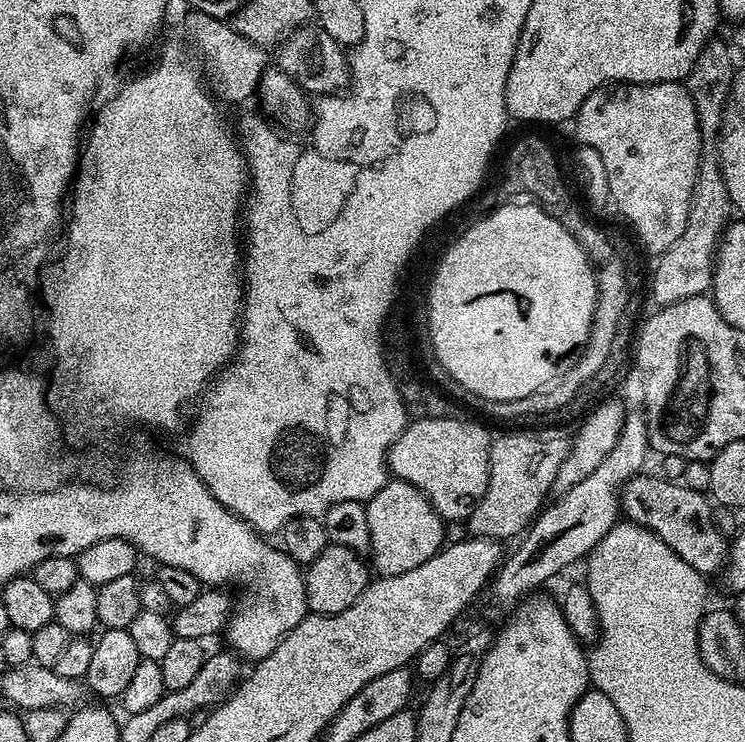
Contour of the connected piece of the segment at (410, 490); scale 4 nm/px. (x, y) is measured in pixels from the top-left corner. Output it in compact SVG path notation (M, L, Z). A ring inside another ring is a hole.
M389 479L388 483L382 486L382 490L378 490L378 494L366 501L366 526L370 526L370 564L375 571L377 568L380 576L406 574L406 570L414 570L414 566L422 566L422 562L434 558L434 554L446 543L445 521L441 520L428 497L422 494L422 490L410 486L410 482L405 480Z

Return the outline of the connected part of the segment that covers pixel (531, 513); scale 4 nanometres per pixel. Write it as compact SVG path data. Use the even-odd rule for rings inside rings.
M528 434L497 435L491 444L486 494L466 521L469 533L497 542L521 535L543 509L546 496L551 495L553 482L569 447L567 437L544 439Z

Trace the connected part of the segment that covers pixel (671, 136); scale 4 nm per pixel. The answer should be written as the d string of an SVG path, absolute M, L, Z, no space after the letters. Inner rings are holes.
M683 83L674 84L614 84L605 86L590 94L576 112L577 141L581 145L594 146L603 154L606 176L612 179L612 193L621 202L629 218L636 223L637 241L644 244L653 254L665 252L678 234L686 230L686 218L690 214L690 202L694 190L694 178L698 174L702 141L698 114Z

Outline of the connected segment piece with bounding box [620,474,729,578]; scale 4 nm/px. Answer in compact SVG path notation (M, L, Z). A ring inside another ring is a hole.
M641 474L628 480L620 492L620 507L623 515L631 523L650 529L674 554L694 566L704 577L719 573L728 559L729 541L724 540L716 520L712 517L713 505L703 491L690 488L684 482L675 484L672 480L663 480L660 476ZM712 507L712 508L711 508ZM628 515L628 516L627 516Z

